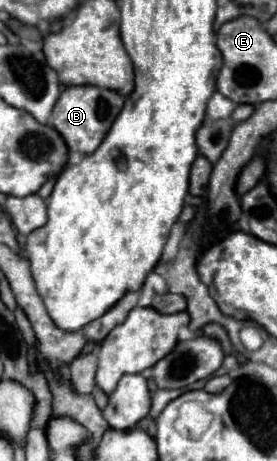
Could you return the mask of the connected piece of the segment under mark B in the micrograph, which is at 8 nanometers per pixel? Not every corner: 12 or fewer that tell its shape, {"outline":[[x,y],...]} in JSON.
{"outline":[[69,86],[49,124],[91,154],[125,104],[113,90]]}

